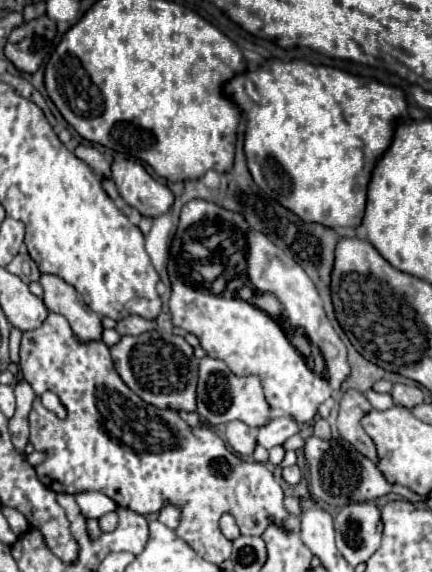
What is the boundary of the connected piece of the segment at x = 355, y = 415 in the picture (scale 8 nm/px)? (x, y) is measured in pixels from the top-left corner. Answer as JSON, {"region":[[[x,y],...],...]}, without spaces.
{"region":[[[347,390],[339,402],[339,416],[337,416],[337,430],[339,436],[351,442],[361,454],[365,454],[369,460],[377,462],[375,444],[361,428],[361,418],[371,410],[369,400],[365,394],[357,390]]]}

